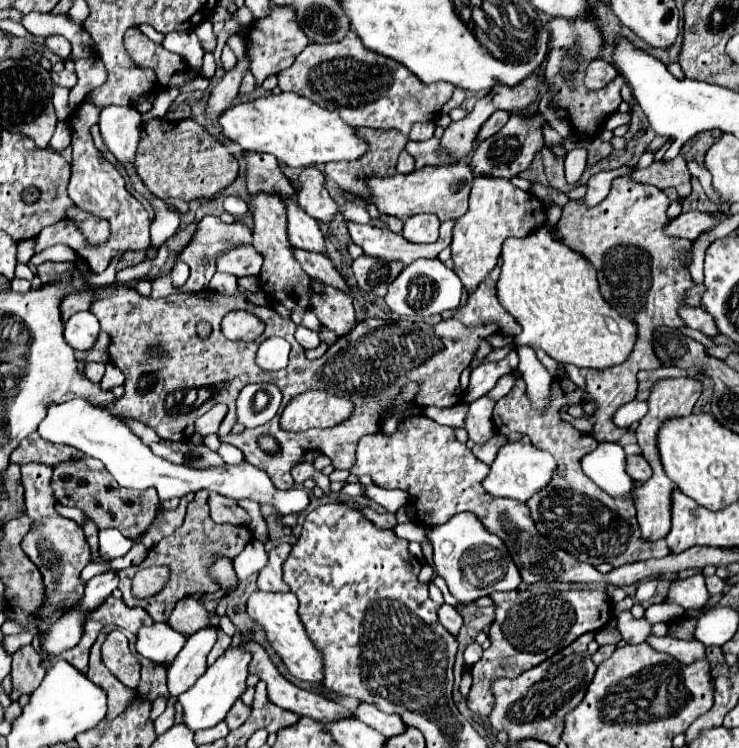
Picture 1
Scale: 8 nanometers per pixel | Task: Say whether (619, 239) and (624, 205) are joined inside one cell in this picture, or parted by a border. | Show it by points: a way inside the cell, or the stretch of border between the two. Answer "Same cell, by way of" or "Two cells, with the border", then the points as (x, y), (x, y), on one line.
Same cell, by way of (621, 223)

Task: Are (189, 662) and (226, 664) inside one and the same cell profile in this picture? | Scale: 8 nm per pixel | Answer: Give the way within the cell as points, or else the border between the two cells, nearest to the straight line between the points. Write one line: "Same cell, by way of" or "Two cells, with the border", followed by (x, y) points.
Two cells, with the border (178, 698), (179, 695), (182, 695), (195, 684), (195, 681), (205, 673), (208, 667)

